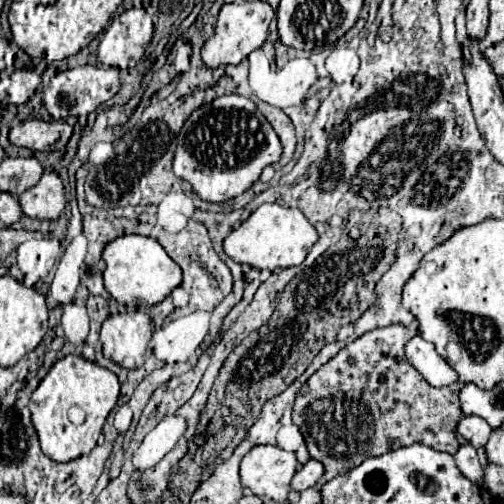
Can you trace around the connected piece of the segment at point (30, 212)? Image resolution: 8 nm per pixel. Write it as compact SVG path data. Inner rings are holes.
M43 172L37 186L19 196L21 208L29 218L57 220L65 210L65 190L55 172Z

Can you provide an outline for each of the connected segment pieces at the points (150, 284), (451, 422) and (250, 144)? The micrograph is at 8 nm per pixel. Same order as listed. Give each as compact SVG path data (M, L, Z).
M139 234L119 236L113 242L109 242L103 250L103 262L105 290L127 308L137 308L139 304L155 306L163 302L183 280L181 268L169 258L163 246L157 240Z
M401 324L389 328L377 328L357 338L355 342L341 348L327 364L323 364L297 392L293 406L293 422L299 426L309 454L313 460L325 466L325 474L319 480L319 486L333 480L339 474L345 474L359 466L371 456L381 456L415 442L431 446L447 454L455 454L459 442L455 438L455 426L459 424L463 412L459 406L459 384L445 388L435 388L425 382L425 378L405 360L405 344L417 334Z
M227 94L211 104L199 106L177 134L173 172L191 184L193 192L205 202L225 202L249 190L263 168L281 158L283 146L267 118L257 110L251 98Z

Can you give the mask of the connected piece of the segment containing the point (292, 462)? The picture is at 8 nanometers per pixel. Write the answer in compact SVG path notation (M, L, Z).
M271 444L253 446L241 460L241 484L255 496L267 496L285 502L291 492L291 480L301 468L293 452Z

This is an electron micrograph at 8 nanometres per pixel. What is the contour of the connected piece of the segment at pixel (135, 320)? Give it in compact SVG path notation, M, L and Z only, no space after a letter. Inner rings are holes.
M145 312L115 314L103 322L103 356L123 368L139 368L153 336L153 322Z

